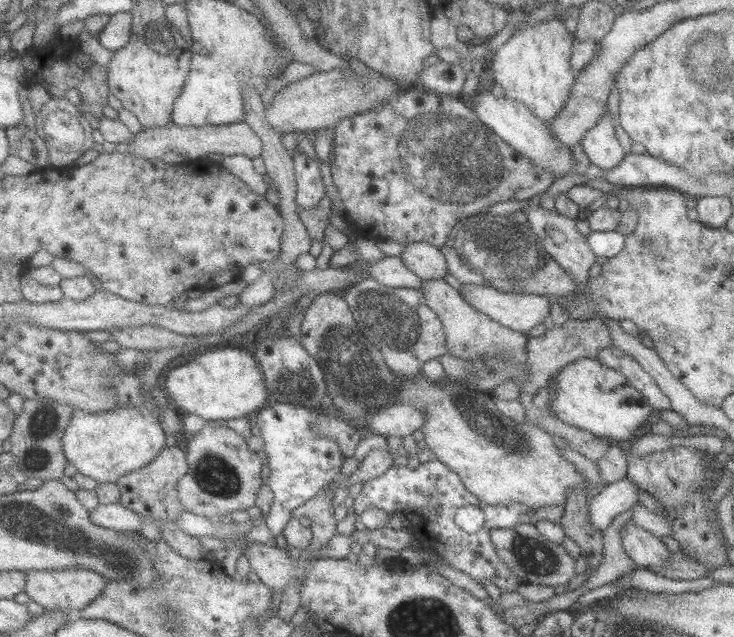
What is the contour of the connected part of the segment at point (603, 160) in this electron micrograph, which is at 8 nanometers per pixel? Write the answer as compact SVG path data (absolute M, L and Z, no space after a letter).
M608 112L603 113L595 126L587 130L587 136L583 135L580 145L588 162L601 171L615 168L626 155L623 147L617 142Z

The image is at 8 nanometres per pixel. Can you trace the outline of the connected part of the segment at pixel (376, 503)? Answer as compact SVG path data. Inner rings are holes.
M431 457L429 461L415 468L393 465L379 478L367 481L361 495L354 500L354 514L360 516L371 507L381 508L389 514L403 513L411 521L409 531L423 550L438 553L444 563L467 574L477 584L484 587L484 582L489 580L503 594L516 592L516 588L523 583L497 556L487 532L491 529L505 530L515 528L518 524L529 524L529 518L536 510L527 508L525 504L491 506L482 502L463 485L460 474L451 470L444 462ZM466 505L477 506L484 513L484 523L473 534L461 530L456 523L457 513Z

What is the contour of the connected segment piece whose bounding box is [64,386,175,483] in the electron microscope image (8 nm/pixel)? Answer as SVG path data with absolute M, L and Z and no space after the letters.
M157 386L151 390L155 402L147 404L145 408L122 408L115 412L105 414L91 414L76 410L72 422L64 435L64 449L69 462L71 462L83 476L91 477L98 483L116 483L121 477L133 471L142 469L151 464L161 454L161 450L167 447L167 434L165 434L161 422L161 409L172 409L175 407L169 394L163 388Z

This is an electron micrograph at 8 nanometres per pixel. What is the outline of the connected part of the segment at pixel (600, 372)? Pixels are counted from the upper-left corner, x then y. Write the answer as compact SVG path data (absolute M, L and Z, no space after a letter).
M575 359L552 378L555 394L551 398L551 412L554 418L620 446L628 445L643 433L647 419L654 413L647 399L629 385L627 378L595 359Z

